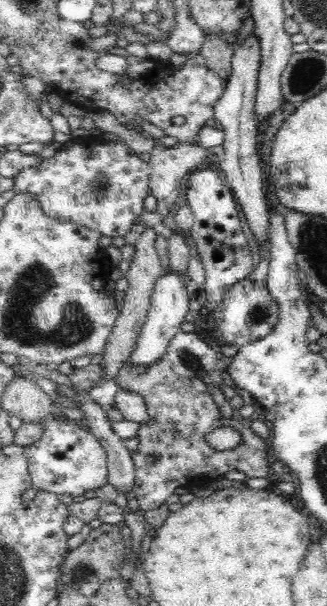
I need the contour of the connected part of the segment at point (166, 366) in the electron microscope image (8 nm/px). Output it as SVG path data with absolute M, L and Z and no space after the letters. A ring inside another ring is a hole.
M165 357L151 366L124 364L115 379L119 388L143 396L150 416L146 423L141 423L137 432L139 445L137 450L132 451L136 469L134 489L141 511L154 510L169 502L180 487L187 488L204 481L213 482L231 470L241 470L251 479L269 478L271 469L267 459L267 444L251 429L253 417L240 421L221 417L209 388L201 379L179 376ZM219 426L232 426L241 434L243 442L233 447L232 451L212 450L205 436Z

